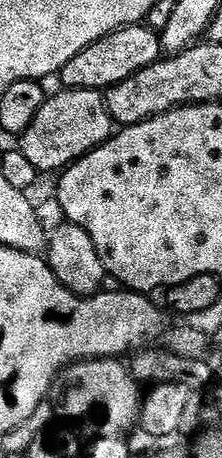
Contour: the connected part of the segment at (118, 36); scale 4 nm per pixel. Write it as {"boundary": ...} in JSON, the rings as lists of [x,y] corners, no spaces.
{"boundary":[[[145,23],[125,25],[106,33],[99,41],[84,46],[60,71],[62,85],[67,89],[97,89],[105,91],[143,69],[160,57],[159,34]]]}

